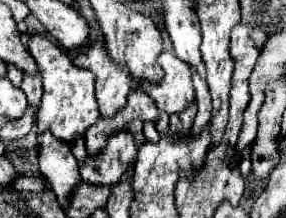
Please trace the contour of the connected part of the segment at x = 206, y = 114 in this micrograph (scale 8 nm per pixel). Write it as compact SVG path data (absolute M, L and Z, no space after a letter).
M192 69L192 81L194 81L194 89L196 89L196 105L198 105L198 113L192 125L192 133L200 133L200 129L204 129L204 125L210 121L212 117L212 99L210 99L210 91L206 81L194 73Z

